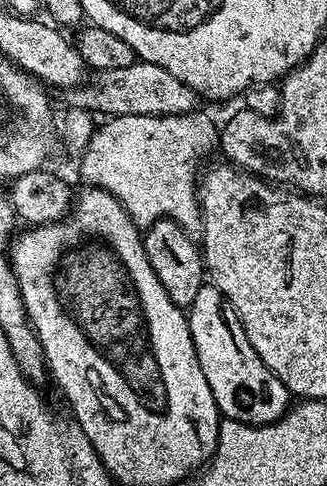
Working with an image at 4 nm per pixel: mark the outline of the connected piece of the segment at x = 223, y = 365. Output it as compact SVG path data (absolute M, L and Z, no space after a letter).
M205 285L201 293L197 293L186 317L201 373L205 373L209 389L213 389L213 401L217 401L220 416L252 425L276 423L282 419L289 407L287 386L263 364L261 357L257 357L237 313L227 304L227 298L214 285Z

